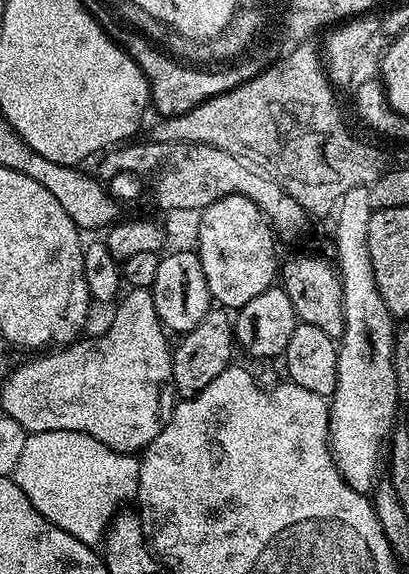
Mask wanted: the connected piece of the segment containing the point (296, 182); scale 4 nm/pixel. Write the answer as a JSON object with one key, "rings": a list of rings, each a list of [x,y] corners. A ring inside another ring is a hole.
{"rings":[[[311,40],[293,44],[285,61],[276,61],[269,69],[257,72],[249,81],[236,83],[225,93],[212,93],[206,103],[198,103],[190,111],[173,117],[160,117],[150,133],[151,140],[160,145],[187,147],[189,145],[209,145],[242,159],[251,169],[269,177],[278,187],[290,194],[313,218],[324,217],[333,212],[350,188],[371,186],[383,173],[388,172],[390,162],[380,149],[359,141],[344,126],[344,117],[336,106],[337,94],[328,79],[321,54]]]}

